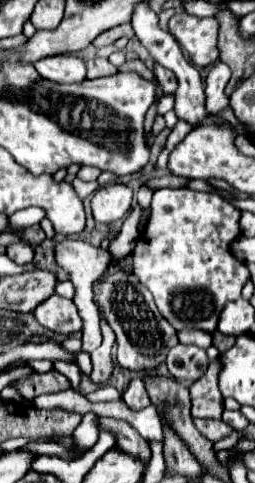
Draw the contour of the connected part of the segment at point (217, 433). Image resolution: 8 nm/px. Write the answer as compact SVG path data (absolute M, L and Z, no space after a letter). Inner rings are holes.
M194 418L194 426L196 426L196 430L198 430L204 438L208 438L210 442L218 442L218 440L226 438L226 436L232 432L226 422L222 422L222 420L212 420L212 418L204 418L204 420Z

